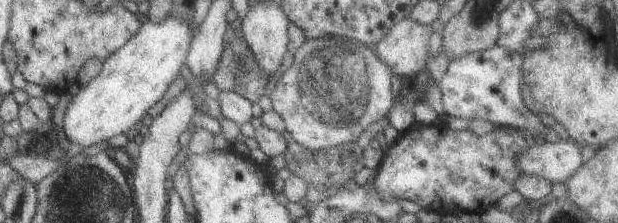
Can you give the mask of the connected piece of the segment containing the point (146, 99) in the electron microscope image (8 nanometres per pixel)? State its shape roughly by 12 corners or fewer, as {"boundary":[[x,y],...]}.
{"boundary":[[142,19],[72,96],[69,142],[139,126],[178,76],[186,21]]}

